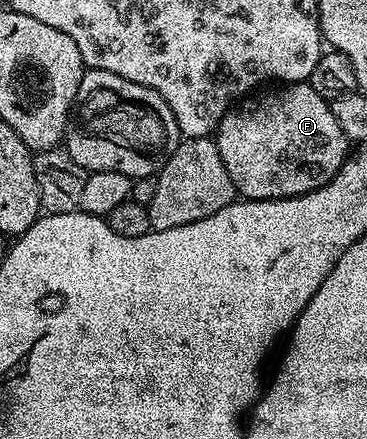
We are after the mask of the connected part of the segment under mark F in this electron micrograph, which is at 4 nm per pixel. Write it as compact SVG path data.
M293 82L281 87L276 91L272 91L266 95L262 95L252 101L245 100L236 108L229 110L224 114L223 119L217 125L214 134L216 146L219 149L219 155L222 156L222 163L226 166L226 171L230 174L230 179L234 183L237 192L245 200L276 200L278 198L298 197L302 194L316 190L320 186L324 186L326 182L341 169L350 153L350 143L342 132L342 127L338 127L338 121L334 118L331 104L322 99L312 85L307 82Z

